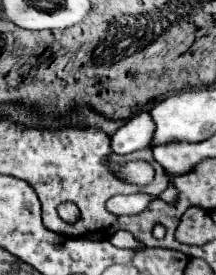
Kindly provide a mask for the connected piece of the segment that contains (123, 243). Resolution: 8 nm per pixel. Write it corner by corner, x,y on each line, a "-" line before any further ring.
116,232
112,238
110,238
110,244
118,246
118,248
144,248
140,242
136,242
136,238
130,236
130,232

